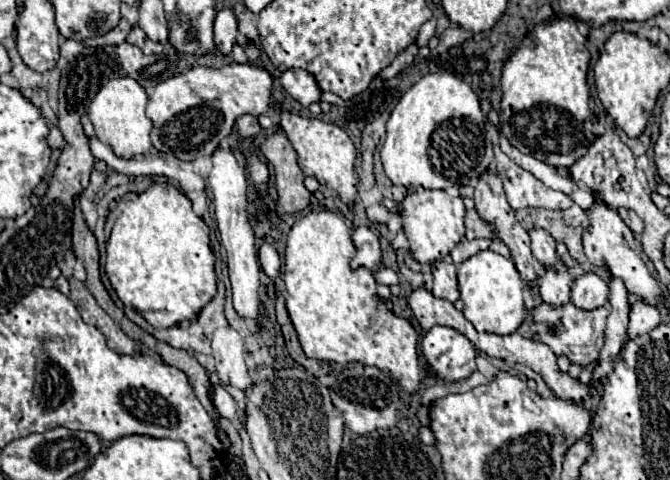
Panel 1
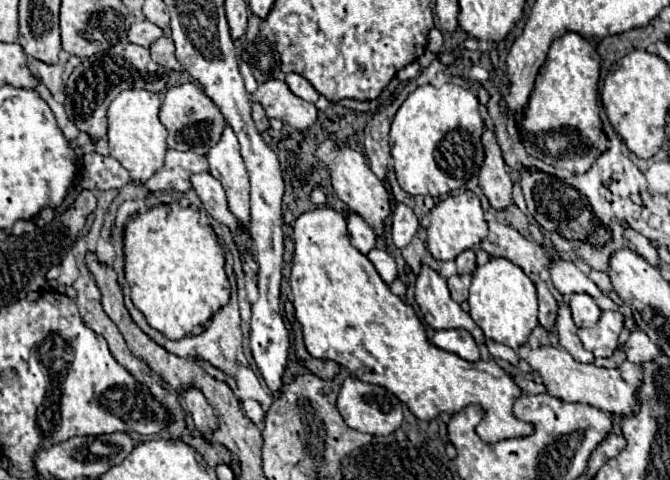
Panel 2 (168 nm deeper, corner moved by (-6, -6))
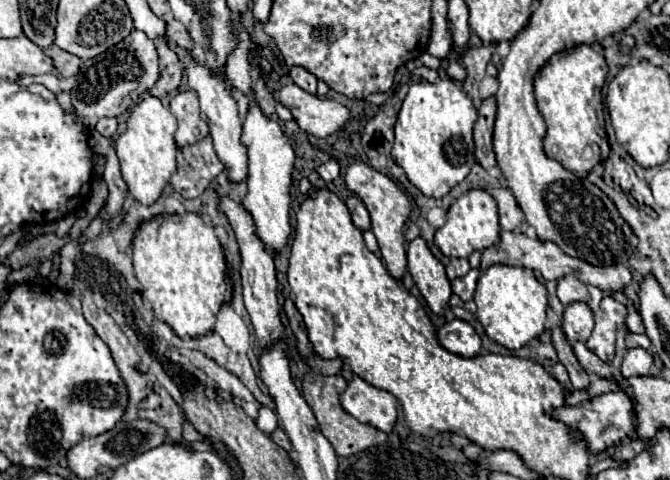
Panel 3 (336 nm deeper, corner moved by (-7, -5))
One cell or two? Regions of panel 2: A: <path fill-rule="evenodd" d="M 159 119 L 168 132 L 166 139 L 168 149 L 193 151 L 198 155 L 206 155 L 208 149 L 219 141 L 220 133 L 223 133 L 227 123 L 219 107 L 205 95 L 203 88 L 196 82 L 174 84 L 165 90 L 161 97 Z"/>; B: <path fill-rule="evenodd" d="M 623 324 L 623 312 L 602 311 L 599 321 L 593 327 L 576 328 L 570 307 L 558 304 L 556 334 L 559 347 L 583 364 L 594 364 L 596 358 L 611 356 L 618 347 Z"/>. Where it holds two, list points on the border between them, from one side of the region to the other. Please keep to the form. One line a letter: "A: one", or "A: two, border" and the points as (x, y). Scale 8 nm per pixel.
A: one
B: two, border (578, 328), (576, 335), (581, 344), (595, 358)

